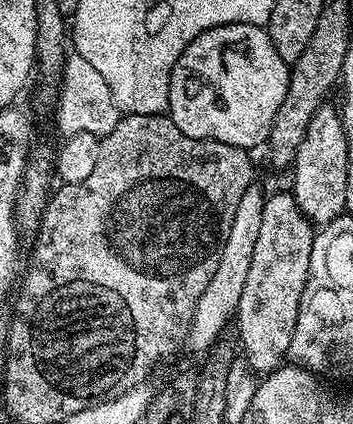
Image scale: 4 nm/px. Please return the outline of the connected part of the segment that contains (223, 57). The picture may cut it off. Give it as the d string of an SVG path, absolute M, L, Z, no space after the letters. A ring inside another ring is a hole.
M234 22L212 27L188 43L172 71L168 116L184 135L254 151L270 136L289 78L290 65L276 55L263 26Z

